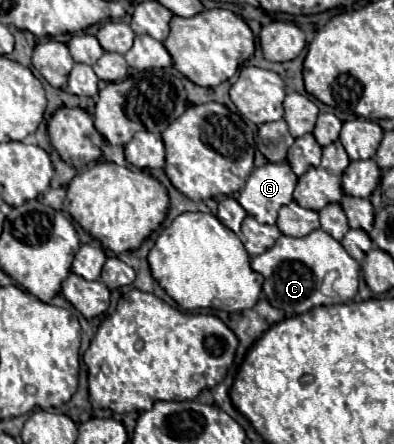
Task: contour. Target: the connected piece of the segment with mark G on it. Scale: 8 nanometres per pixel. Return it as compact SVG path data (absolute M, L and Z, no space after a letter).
M265 163L253 169L239 195L241 207L259 223L275 225L277 211L293 201L297 175L289 163Z

